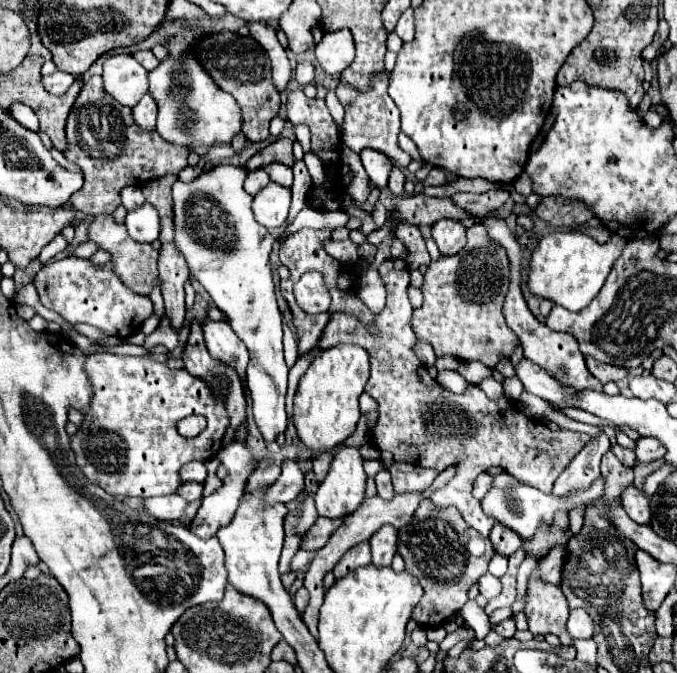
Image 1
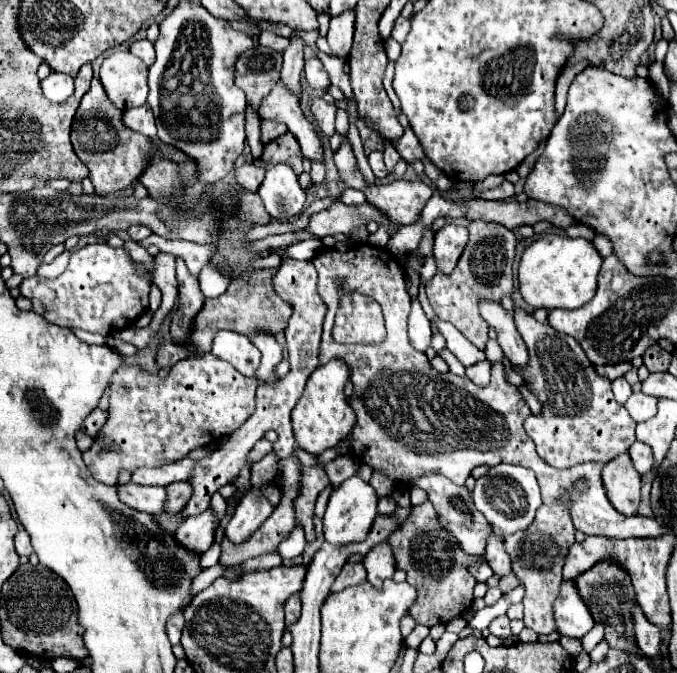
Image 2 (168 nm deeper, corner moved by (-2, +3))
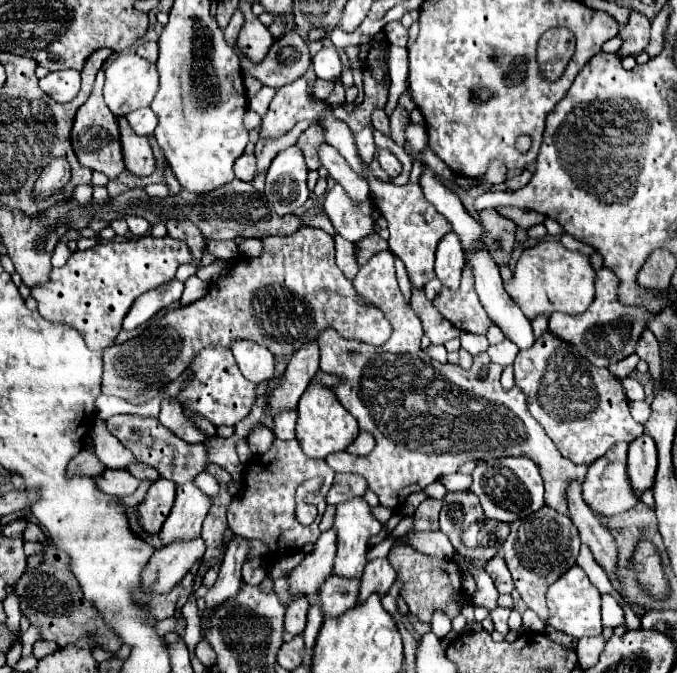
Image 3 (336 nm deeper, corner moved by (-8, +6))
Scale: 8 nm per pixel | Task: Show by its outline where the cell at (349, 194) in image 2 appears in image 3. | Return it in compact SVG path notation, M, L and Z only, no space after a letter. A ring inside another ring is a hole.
M334 184L324 196L324 214L330 218L334 230L348 242L358 242L372 234L370 206L372 202L366 200L362 208L356 208L338 184Z

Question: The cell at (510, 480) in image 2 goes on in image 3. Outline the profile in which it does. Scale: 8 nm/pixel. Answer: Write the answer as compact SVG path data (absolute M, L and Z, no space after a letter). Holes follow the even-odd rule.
M494 458L494 462L476 462L470 492L478 496L484 514L500 522L514 522L544 506L542 476L538 466L528 458Z

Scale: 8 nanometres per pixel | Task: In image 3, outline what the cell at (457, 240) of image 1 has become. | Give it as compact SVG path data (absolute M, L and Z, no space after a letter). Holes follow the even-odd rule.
M454 232L446 234L436 250L436 278L442 286L456 290L460 286L460 272L464 268L464 252Z

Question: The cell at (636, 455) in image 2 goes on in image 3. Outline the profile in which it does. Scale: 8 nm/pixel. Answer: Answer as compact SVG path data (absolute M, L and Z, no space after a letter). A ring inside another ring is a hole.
M642 434L628 448L628 478L638 498L654 486L656 466L658 466L658 460L656 460L654 440Z

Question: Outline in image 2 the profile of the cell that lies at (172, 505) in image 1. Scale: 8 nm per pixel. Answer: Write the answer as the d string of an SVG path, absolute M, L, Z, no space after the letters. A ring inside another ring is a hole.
M128 481L124 485L116 485L116 489L118 489L120 499L136 511L144 511L152 515L158 515L164 511L164 505L166 505L164 487L140 487Z

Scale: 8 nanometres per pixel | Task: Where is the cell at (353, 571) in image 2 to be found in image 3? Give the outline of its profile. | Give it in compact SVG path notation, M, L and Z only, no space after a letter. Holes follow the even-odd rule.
M330 576L320 586L320 590L310 598L310 602L318 602L324 618L334 618L356 606L358 586L360 586L358 578L346 580L346 578Z

